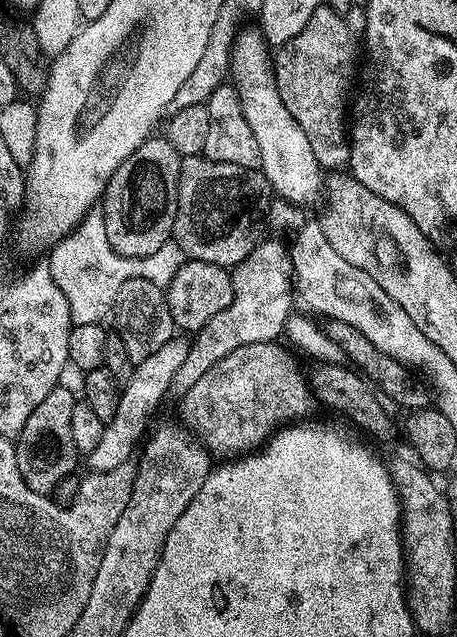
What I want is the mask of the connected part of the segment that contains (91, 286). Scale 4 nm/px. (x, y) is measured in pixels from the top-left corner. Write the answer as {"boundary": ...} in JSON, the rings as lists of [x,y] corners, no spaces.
{"boundary":[[[98,211],[87,214],[73,231],[67,233],[51,249],[54,250],[48,258],[50,274],[68,301],[70,320],[74,325],[105,322],[111,316],[120,287],[124,287],[128,279],[143,277],[165,287],[184,260],[182,248],[173,239],[162,245],[160,251],[151,257],[120,256],[108,243],[108,233],[104,231],[102,214]]]}

